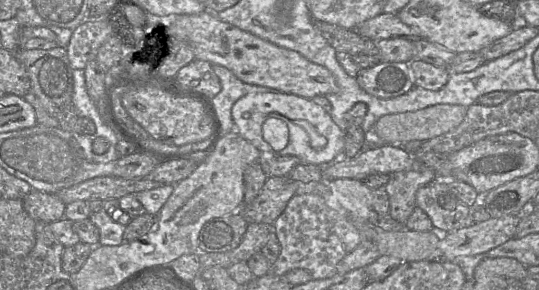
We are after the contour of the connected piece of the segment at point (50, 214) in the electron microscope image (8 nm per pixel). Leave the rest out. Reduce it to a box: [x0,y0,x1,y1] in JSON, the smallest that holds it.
[22,189,66,224]

